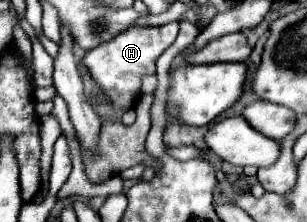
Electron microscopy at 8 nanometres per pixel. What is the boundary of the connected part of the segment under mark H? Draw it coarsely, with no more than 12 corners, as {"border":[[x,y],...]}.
{"border":[[178,23],[132,27],[82,59],[118,109],[134,107],[144,75]]}

